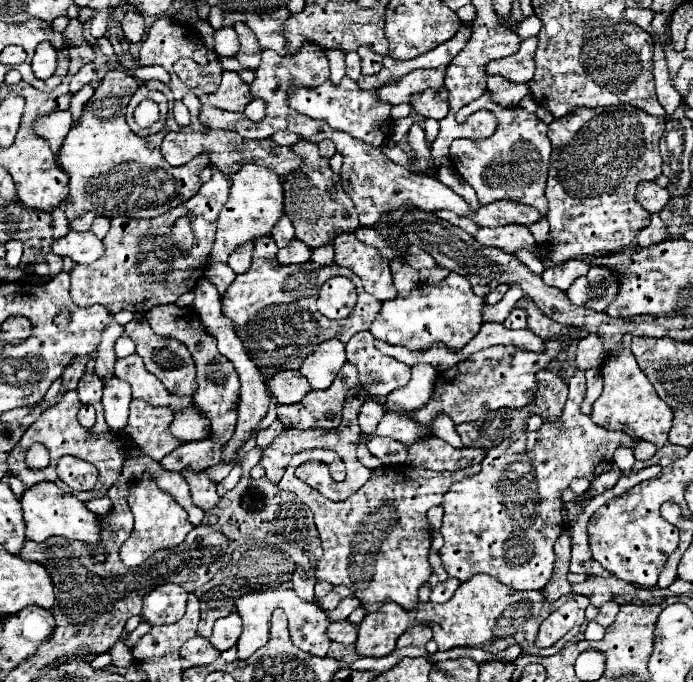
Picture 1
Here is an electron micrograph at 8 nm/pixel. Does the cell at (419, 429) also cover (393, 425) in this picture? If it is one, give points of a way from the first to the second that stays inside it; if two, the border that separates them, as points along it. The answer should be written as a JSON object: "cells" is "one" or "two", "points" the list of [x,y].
{"cells":"one","points":[[406,429]]}

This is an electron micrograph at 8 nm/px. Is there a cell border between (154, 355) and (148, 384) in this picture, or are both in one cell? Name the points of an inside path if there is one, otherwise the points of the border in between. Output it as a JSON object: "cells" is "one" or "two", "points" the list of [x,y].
{"cells":"two","points":[[136,353],[143,359],[145,368],[151,374],[157,376],[169,392],[174,392],[179,396],[192,395]]}

